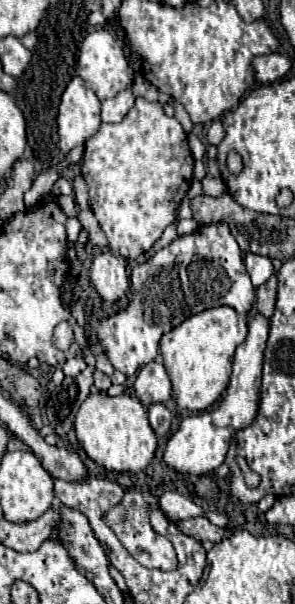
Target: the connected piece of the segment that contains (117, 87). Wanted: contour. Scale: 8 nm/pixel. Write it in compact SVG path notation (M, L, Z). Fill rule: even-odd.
M96 30L84 38L84 42L80 46L76 72L78 72L78 76L84 78L84 82L96 92L96 96L100 100L114 98L118 92L130 88L130 84L132 84L132 72L130 72L126 56L124 56L122 44L108 30Z

